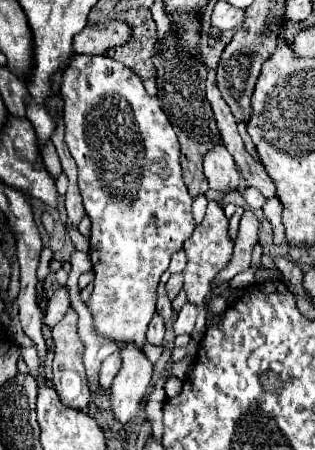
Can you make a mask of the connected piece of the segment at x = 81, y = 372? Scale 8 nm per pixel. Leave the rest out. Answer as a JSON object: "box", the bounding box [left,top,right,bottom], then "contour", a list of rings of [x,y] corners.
{"box":[52,309,88,411],"contour":[[[68,309],[68,313],[62,317],[62,321],[52,327],[52,339],[54,339],[54,363],[52,363],[52,381],[54,381],[54,389],[60,395],[60,401],[72,409],[80,409],[86,411],[88,409],[88,379],[86,379],[86,369],[82,363],[84,357],[84,345],[78,337],[76,331],[76,323],[78,317],[74,313],[74,309]]]}

